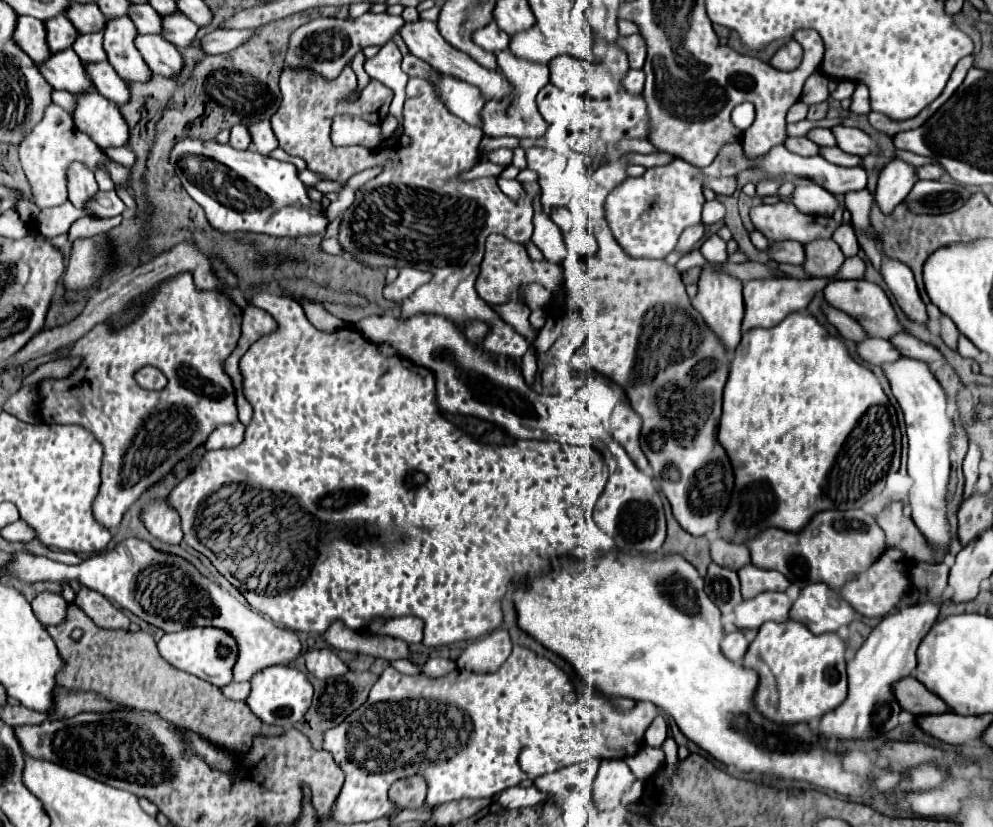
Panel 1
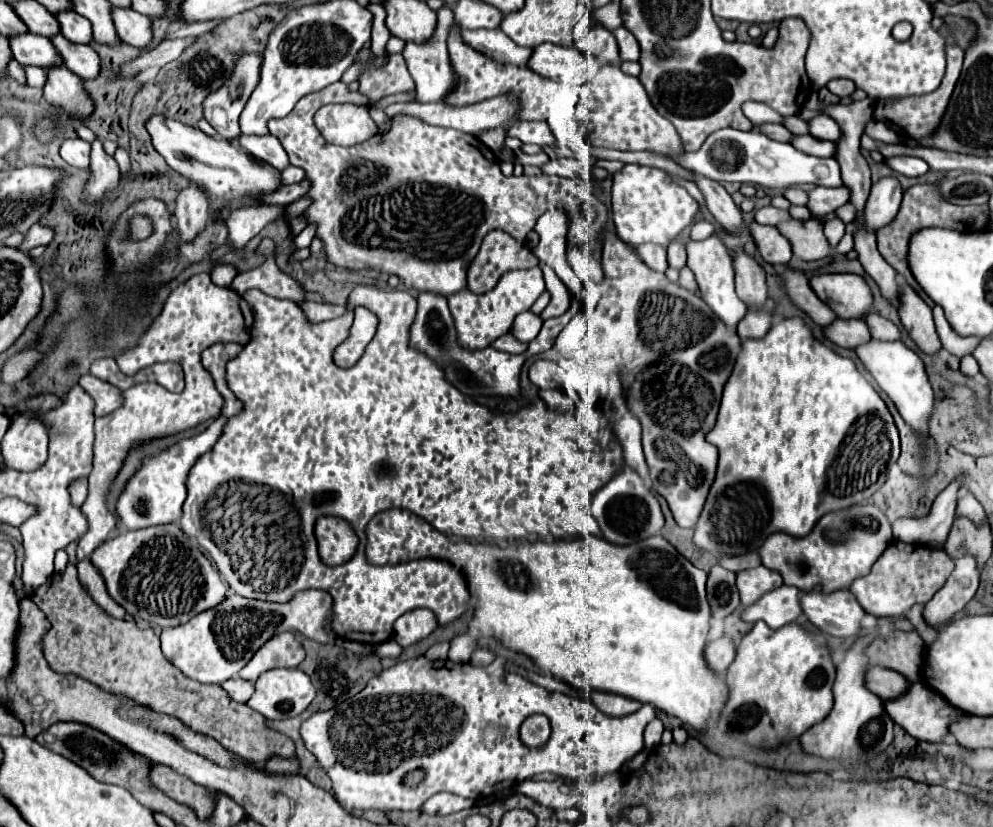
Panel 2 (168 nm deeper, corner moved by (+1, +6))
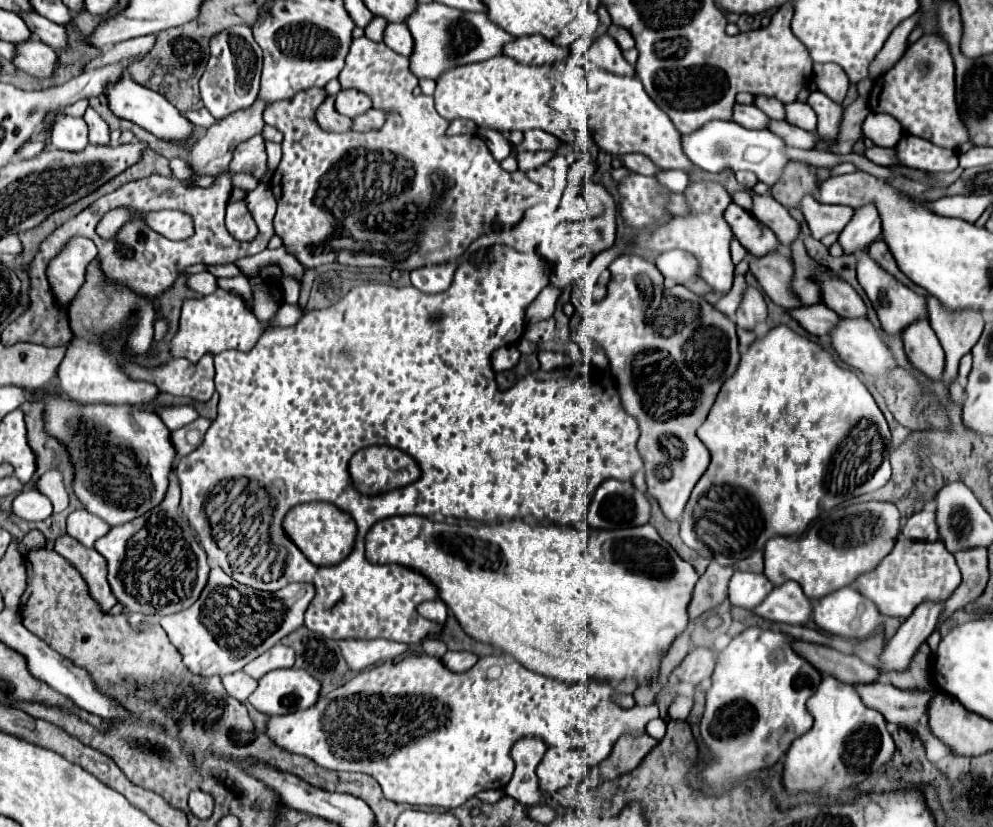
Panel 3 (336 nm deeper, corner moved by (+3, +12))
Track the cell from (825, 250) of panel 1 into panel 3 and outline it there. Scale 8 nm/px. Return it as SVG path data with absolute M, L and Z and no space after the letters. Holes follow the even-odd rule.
M755 195L751 213L761 223L769 225L769 229L773 229L773 233L777 233L777 239L785 247L789 247L801 233L799 221L795 221L789 215L789 211L781 203L777 203L771 195Z

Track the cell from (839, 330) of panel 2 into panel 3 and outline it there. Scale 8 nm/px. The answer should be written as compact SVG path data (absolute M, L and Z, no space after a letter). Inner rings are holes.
M807 305L807 307L801 307L801 309L793 309L789 311L791 317L795 317L803 329L807 329L811 335L829 335L837 323L841 321L841 317L829 309L827 305Z

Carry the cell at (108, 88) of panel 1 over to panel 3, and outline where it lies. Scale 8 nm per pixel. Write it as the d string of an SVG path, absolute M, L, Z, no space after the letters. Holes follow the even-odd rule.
M35 11L33 13L21 13L21 17L25 19L25 23L29 23L29 29L33 31L33 35L37 35L39 41L53 47L55 51L65 51L67 49L67 31L65 31L65 27L41 17Z

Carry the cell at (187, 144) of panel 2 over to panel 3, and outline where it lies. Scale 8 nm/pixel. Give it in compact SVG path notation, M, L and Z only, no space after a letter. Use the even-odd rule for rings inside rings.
M125 73L121 77L121 81L113 83L113 87L107 89L107 99L109 99L109 109L121 117L121 119L129 119L137 125L141 125L145 131L157 135L159 139L163 141L175 141L175 143L187 143L191 139L191 133L193 133L193 125L191 121L181 115L163 95L151 91L151 89L145 89L137 83L131 81L131 77Z

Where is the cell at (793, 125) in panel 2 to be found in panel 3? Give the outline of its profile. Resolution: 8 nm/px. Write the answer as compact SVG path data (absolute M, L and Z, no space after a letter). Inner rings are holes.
M755 97L755 105L761 109L761 111L765 111L771 119L785 119L785 105L781 103L781 101L777 101L777 99L769 99L769 97Z

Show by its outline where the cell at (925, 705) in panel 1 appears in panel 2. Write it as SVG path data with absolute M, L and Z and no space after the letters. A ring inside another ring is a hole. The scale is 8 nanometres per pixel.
M871 665L871 671L867 671L867 687L871 693L879 695L883 701L895 699L899 695L903 695L909 687L909 683L905 681L903 675L879 667L879 665Z

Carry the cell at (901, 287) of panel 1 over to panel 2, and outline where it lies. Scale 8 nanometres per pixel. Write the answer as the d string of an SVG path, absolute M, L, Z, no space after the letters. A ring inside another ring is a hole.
M911 287L901 289L899 317L901 317L901 323L907 329L909 337L915 341L915 345L923 353L937 355L941 351L941 341L935 331L931 307Z

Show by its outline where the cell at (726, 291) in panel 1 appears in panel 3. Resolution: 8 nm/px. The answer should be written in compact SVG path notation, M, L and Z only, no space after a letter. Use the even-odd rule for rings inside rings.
M705 181L689 185L685 189L685 197L687 197L687 203L691 207L691 215L673 217L669 223L651 231L649 237L647 237L647 233L641 233L637 237L635 245L639 249L649 249L655 255L669 251L669 249L683 249L683 251L693 253L699 261L701 279L705 283L709 283L715 293L725 295L731 291L733 277L735 277L735 265L731 261L731 247L729 247L731 239L733 239L733 231L723 217L727 205L731 203L731 197L725 193L725 189L721 185L705 183Z

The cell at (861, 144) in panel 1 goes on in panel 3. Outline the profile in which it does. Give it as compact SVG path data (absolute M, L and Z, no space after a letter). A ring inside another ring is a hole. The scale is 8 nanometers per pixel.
M801 101L789 103L789 105L785 105L785 111L787 111L787 121L791 125L797 125L805 131L815 131L817 129L817 115L807 103L801 103Z

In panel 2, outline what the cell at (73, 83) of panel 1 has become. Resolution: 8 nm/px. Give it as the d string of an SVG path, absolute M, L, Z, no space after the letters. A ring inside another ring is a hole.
M31 31L9 37L9 47L11 47L13 57L21 65L37 65L41 69L49 69L63 63L59 53L51 45L51 41L47 37L31 35Z

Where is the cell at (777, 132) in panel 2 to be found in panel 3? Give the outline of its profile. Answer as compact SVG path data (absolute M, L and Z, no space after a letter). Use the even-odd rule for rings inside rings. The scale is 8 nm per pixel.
M735 105L733 121L737 121L739 125L745 125L749 129L767 129L769 127L769 117L755 105Z

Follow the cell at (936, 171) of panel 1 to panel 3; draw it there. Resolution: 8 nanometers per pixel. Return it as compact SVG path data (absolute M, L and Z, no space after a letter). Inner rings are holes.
M871 147L865 151L865 157L869 161L873 161L875 165L883 165L883 167L895 167L899 165L899 159L897 159L897 151L895 149L885 149L885 147Z

